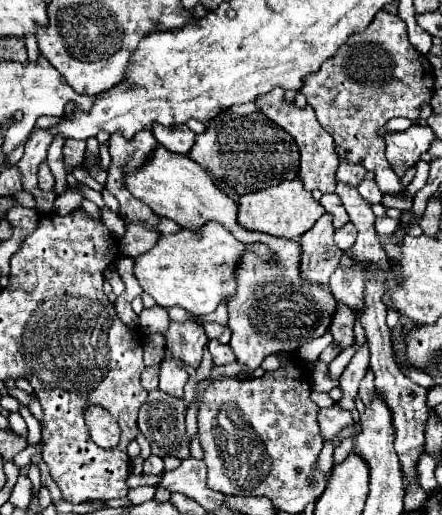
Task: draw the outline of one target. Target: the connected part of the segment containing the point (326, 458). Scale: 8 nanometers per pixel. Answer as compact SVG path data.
M332 440L324 442L322 454L318 458L318 464L320 464L320 470L324 470L328 474L332 472L332 468L334 468L334 444L332 444Z

